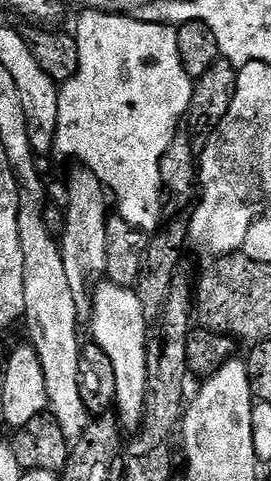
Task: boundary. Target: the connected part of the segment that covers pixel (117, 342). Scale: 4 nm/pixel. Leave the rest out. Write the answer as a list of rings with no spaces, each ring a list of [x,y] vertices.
[[[104,282],[91,297],[92,336],[95,347],[110,358],[114,366],[114,386],[116,387],[115,411],[120,427],[125,433],[135,434],[144,421],[146,406],[146,376],[148,374],[148,337],[150,322],[142,314],[142,302],[138,302],[131,287]]]

